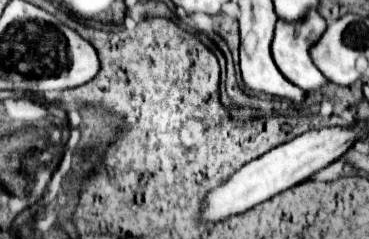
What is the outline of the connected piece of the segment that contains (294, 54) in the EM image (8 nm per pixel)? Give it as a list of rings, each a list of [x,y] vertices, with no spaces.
[[[312,16],[312,20],[304,20],[304,24],[280,24],[278,22],[274,30],[272,56],[276,60],[276,66],[292,84],[296,84],[298,88],[304,88],[306,92],[316,92],[316,90],[322,90],[326,84],[330,84],[330,80],[316,68],[310,56],[312,46],[318,44],[324,32],[326,32],[326,20],[322,16]]]

